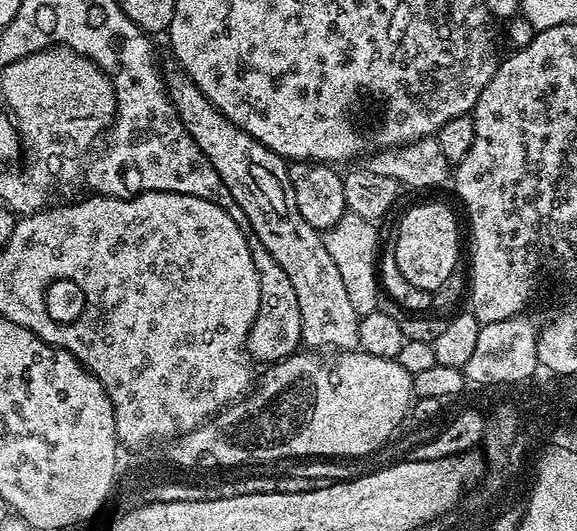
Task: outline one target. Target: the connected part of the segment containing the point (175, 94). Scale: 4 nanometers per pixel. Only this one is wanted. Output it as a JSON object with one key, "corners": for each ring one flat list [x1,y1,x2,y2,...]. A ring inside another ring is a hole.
{"corners":[[172,67,166,73,166,84,168,97,182,127,186,127,190,139,194,139,202,155,206,155,214,171,218,171,234,203,242,207,251,236,257,237,262,247,274,255,274,263,290,275,294,295,298,295,298,311,302,311,301,342,312,351,355,350,361,317,346,295,338,266,334,264,334,259,330,259,330,251,326,251,321,230,310,227,310,223,302,219,298,203,294,203,294,187,290,187,288,174,289,162,262,147,262,143,242,131,242,127,230,123,230,119,226,119,226,115,222,115,222,111,215,109,210,99,198,91,183,69]]}

